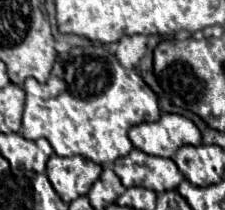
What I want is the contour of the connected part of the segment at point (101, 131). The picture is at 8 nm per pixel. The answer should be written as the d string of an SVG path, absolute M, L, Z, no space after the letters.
M85 46L71 48L65 54L59 54L51 76L45 84L39 84L33 78L23 82L27 100L23 112L23 124L19 134L27 140L47 138L57 156L83 156L97 164L111 164L117 158L129 154L133 148L127 132L131 126L139 122L155 122L159 118L159 106L155 92L141 80L141 76L133 68L123 68L113 54L109 54L103 46Z

